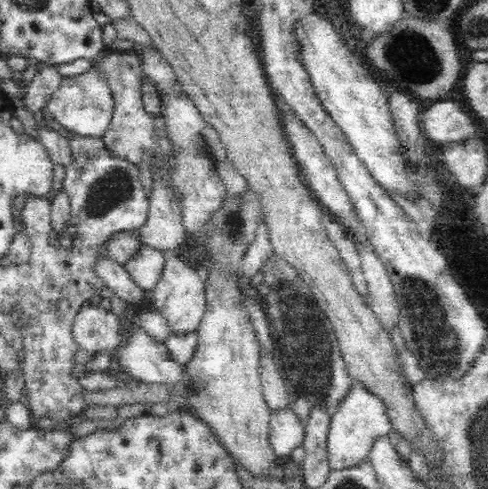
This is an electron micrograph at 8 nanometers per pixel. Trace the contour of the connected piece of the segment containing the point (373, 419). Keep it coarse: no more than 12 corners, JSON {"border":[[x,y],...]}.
{"border":[[355,384],[329,420],[331,471],[364,463],[390,423],[378,399]]}

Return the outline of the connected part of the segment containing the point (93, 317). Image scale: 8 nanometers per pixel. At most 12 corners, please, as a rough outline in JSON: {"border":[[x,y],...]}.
{"border":[[95,301],[70,323],[75,350],[118,342],[117,316]]}

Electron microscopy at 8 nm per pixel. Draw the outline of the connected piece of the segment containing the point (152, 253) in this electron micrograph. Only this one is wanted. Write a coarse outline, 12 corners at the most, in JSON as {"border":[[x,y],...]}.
{"border":[[138,249],[120,263],[135,287],[150,293],[165,258]]}

